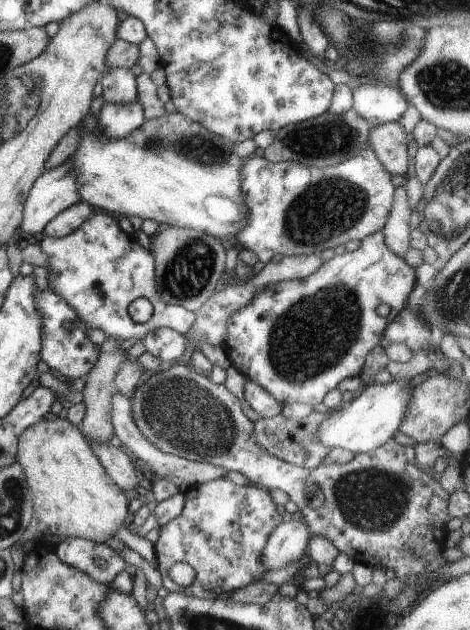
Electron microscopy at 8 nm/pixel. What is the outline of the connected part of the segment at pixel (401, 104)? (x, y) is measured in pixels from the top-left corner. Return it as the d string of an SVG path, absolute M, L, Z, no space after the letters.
M381 83L376 85L358 84L352 89L352 108L372 127L385 121L397 121L408 106L406 97L397 89L387 88Z

